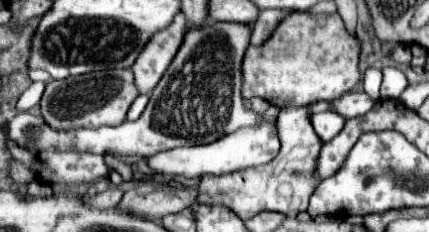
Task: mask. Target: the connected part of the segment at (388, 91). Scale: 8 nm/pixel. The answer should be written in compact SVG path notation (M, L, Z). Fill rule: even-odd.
M384 68L382 74L384 74L384 80L382 80L380 96L382 98L398 98L404 92L404 88L408 86L406 76L398 68Z

